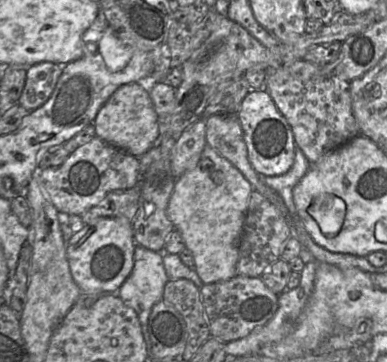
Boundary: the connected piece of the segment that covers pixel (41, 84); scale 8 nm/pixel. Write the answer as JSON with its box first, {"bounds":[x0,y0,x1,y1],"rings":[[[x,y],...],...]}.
{"bounds":[18,62,65,111],"rings":[[[40,62],[29,66],[18,104],[28,111],[43,105],[53,93],[65,65],[63,63]]]}

